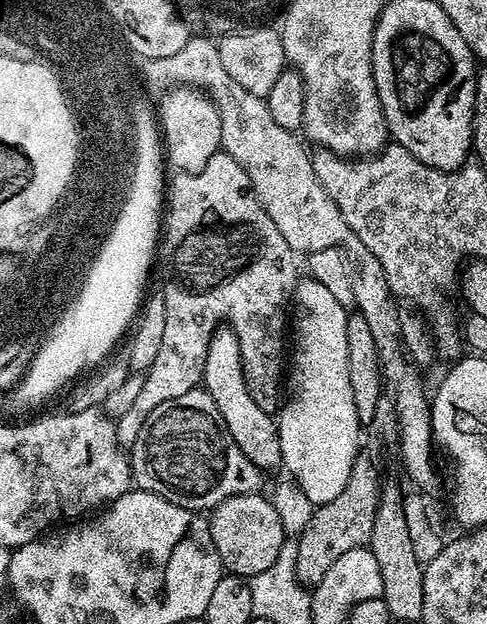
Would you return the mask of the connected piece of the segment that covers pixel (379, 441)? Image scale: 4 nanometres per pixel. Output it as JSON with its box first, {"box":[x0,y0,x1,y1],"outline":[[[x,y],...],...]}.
{"box":[297,400,400,588],"outline":[[[384,400],[377,404],[377,412],[373,412],[373,420],[366,427],[365,434],[365,441],[353,464],[353,472],[349,472],[349,480],[345,480],[345,488],[341,488],[334,500],[315,506],[303,526],[303,531],[297,534],[297,580],[302,586],[315,588],[323,577],[331,574],[333,563],[340,556],[345,556],[345,552],[350,552],[353,548],[361,548],[370,543],[373,516],[377,516],[379,503],[379,473],[383,470],[383,462],[379,457],[386,446],[394,447],[400,437],[398,418],[390,401]]]}

